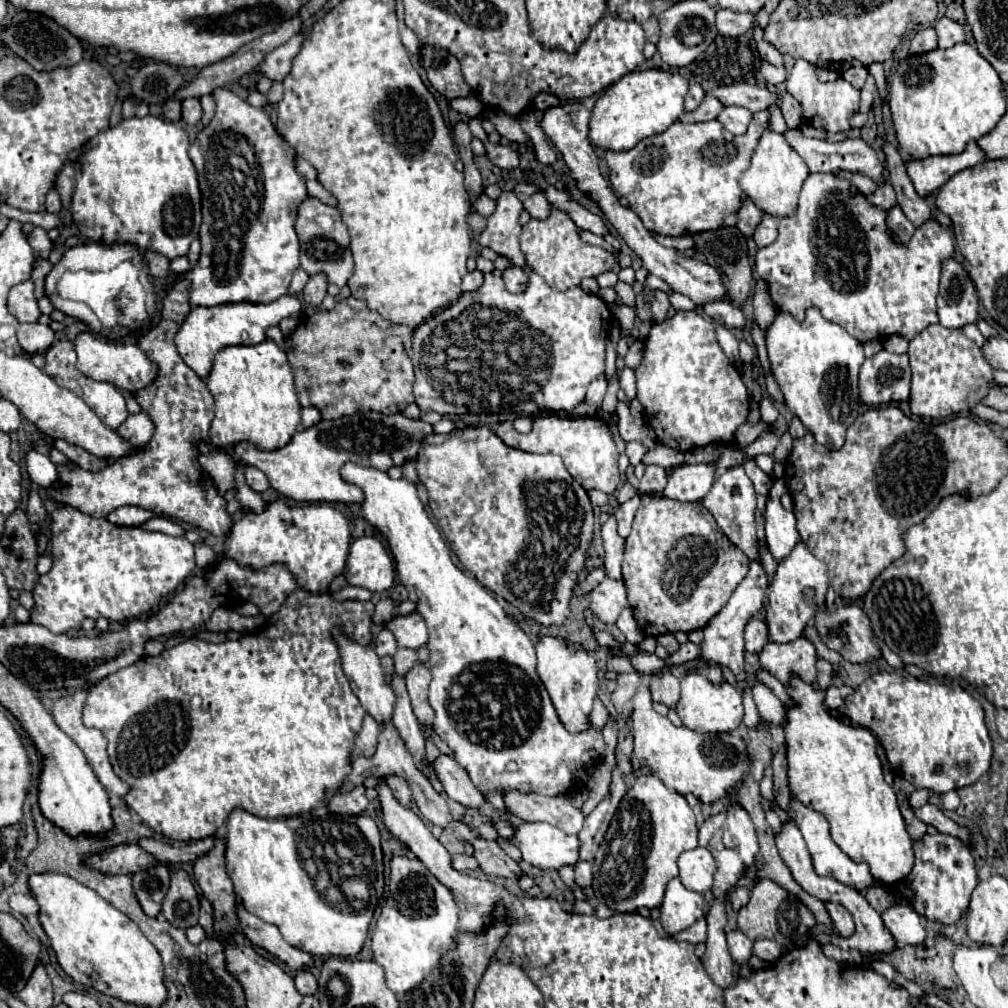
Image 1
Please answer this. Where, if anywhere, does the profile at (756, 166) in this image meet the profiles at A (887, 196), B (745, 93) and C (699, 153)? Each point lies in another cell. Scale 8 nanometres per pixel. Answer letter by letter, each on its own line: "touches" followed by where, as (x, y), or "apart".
A: apart
B: apart
C: touches (750, 160)

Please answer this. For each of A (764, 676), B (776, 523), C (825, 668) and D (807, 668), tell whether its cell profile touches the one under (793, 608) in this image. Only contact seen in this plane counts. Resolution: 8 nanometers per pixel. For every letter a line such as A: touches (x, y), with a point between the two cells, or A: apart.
A: apart
B: touches (790, 552)
C: apart
D: touches (786, 641)

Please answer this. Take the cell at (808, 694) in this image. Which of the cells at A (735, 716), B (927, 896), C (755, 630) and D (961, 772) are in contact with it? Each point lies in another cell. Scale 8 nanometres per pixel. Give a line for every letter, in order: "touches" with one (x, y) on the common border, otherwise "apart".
A: apart
B: touches (913, 862)
C: apart
D: touches (865, 728)

